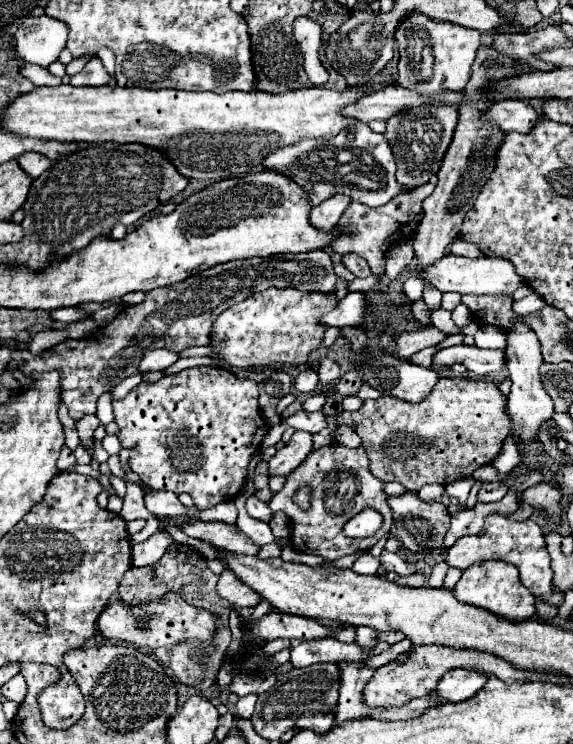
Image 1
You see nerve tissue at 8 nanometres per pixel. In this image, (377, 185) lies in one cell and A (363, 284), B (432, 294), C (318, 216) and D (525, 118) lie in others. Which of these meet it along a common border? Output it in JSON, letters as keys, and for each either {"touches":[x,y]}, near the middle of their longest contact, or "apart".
{"A":"apart","B":"apart","C":{"touches":[331,196]},"D":"apart"}

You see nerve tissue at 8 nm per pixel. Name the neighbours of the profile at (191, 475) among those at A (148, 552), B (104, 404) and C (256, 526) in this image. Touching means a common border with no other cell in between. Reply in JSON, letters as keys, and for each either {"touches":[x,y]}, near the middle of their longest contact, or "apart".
{"A":"apart","B":{"touches":[112,410]},"C":{"touches":[247,475]}}

